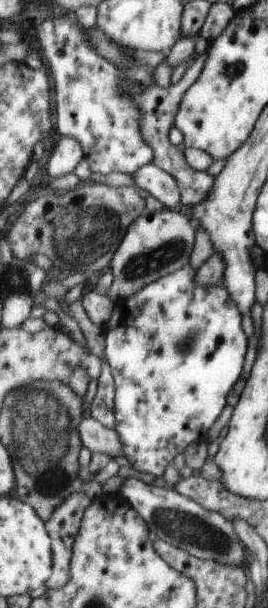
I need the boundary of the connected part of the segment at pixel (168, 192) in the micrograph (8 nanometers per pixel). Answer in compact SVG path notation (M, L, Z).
M153 163L145 164L137 169L131 177L137 189L145 189L157 201L161 201L165 208L182 209L180 189L172 175Z

